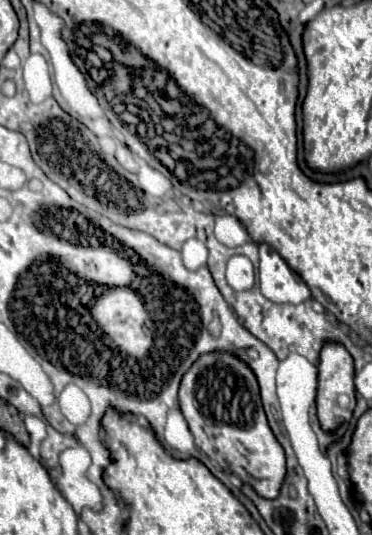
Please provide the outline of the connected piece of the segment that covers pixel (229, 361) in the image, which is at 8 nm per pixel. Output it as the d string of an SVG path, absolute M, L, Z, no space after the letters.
M227 352L203 354L183 376L179 388L179 404L197 448L201 448L211 460L223 466L223 470L237 474L241 482L249 484L261 498L273 500L273 496L277 496L277 492L281 490L281 480L285 480L285 452L267 424L255 374L239 358Z

